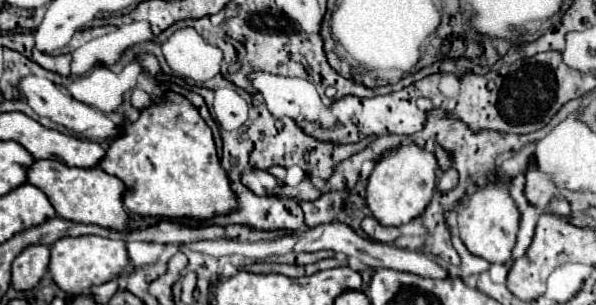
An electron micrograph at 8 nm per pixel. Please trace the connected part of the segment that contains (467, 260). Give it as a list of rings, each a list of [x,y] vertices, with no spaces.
[[[456,232],[452,234],[452,244],[454,244],[454,248],[458,250],[458,254],[460,254],[460,258],[462,258],[462,264],[460,264],[460,270],[458,270],[458,276],[460,276],[462,280],[466,280],[466,278],[472,276],[472,274],[486,272],[486,270],[490,268],[490,264],[488,264],[486,260],[478,258],[478,256],[472,256],[472,254],[466,250],[466,246],[462,244],[462,240],[458,238]]]

